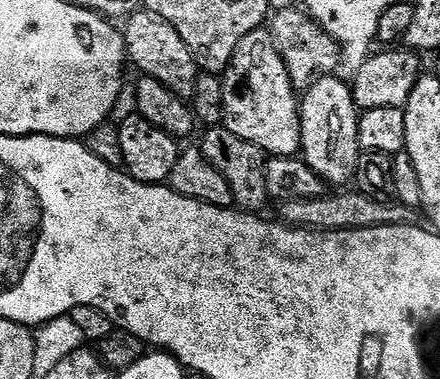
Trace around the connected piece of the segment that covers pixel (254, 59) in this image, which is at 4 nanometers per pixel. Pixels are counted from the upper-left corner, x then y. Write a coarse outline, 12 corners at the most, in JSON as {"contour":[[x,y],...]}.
{"contour":[[270,31],[245,34],[221,76],[222,127],[298,157],[296,89]]}

